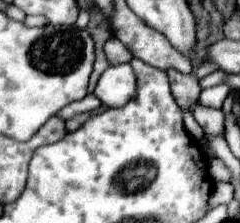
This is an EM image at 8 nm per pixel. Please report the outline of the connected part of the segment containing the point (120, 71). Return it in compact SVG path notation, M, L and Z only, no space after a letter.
M129 63L111 65L97 81L95 97L107 107L123 107L137 93L137 79Z

